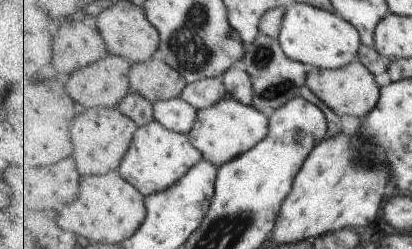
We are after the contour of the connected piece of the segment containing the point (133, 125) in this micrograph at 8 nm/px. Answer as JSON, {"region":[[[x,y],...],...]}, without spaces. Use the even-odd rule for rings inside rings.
{"region":[[[92,108],[79,115],[73,125],[73,141],[76,145],[74,156],[82,175],[108,175],[110,171],[120,169],[133,145],[139,125],[116,108]],[[94,163],[94,165],[92,165]]]}

